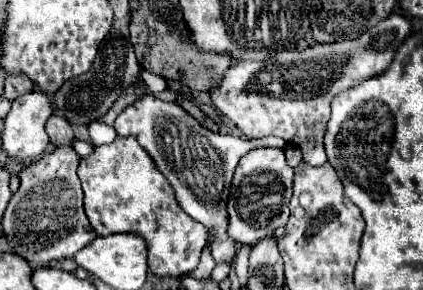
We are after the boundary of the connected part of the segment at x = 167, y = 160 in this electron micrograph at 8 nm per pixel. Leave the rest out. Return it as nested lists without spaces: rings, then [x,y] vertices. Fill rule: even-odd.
[[[141,94],[131,106],[127,106],[115,120],[119,136],[135,136],[137,142],[147,150],[157,170],[167,178],[175,190],[179,208],[185,210],[195,222],[201,222],[209,234],[213,234],[211,256],[219,262],[233,264],[235,240],[227,234],[227,198],[231,192],[231,178],[237,162],[243,154],[259,147],[284,148],[282,138],[267,136],[259,140],[243,140],[229,134],[215,134],[189,116],[179,104],[163,102],[153,94]]]

